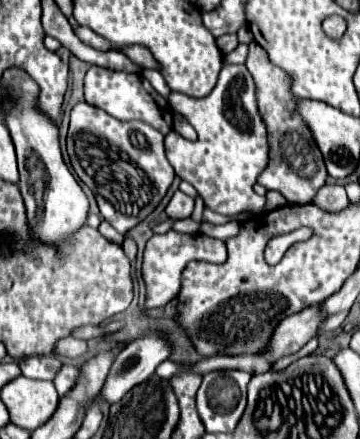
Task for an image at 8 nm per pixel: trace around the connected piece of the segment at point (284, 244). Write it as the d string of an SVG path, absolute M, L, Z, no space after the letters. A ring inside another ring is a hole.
M296 229L296 231L290 231L290 233L284 233L284 235L278 235L274 239L270 239L270 243L266 245L264 252L265 258L273 257L280 258L283 256L287 249L290 249L294 243L300 241L306 241L312 236L312 231L310 229Z

